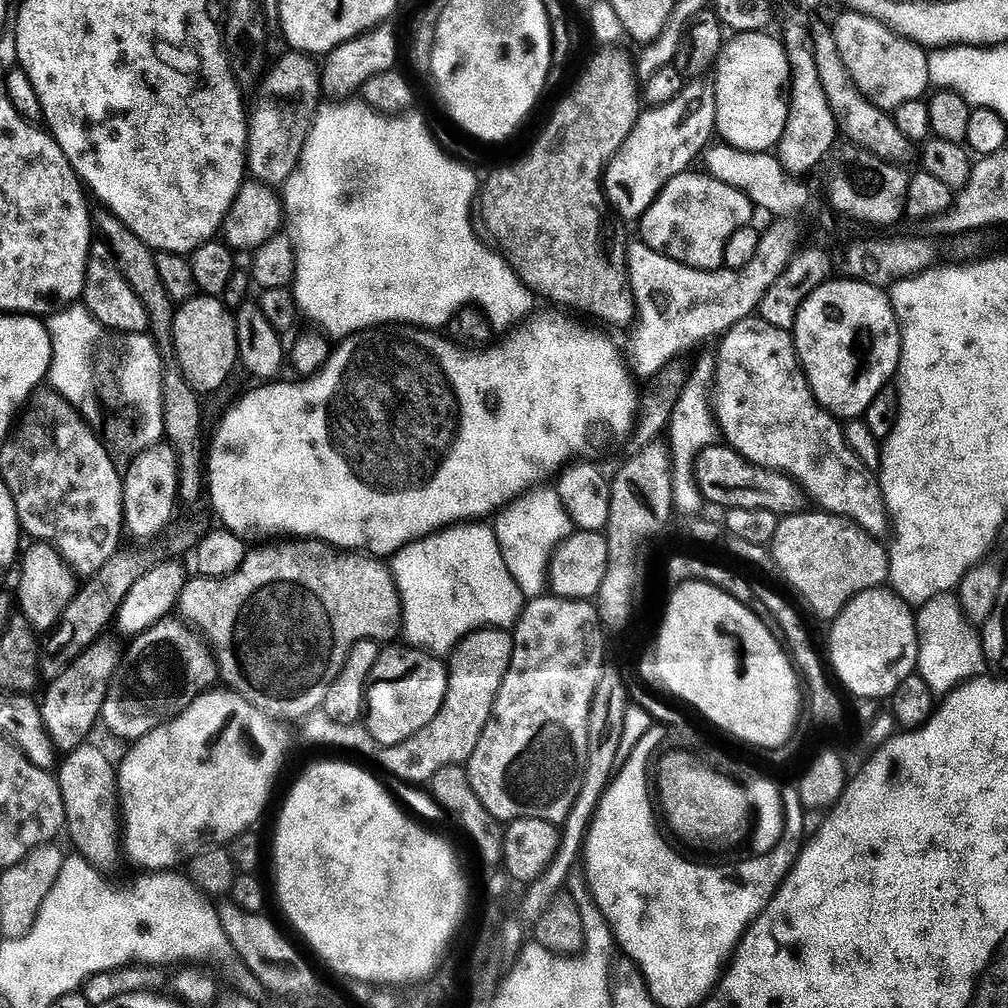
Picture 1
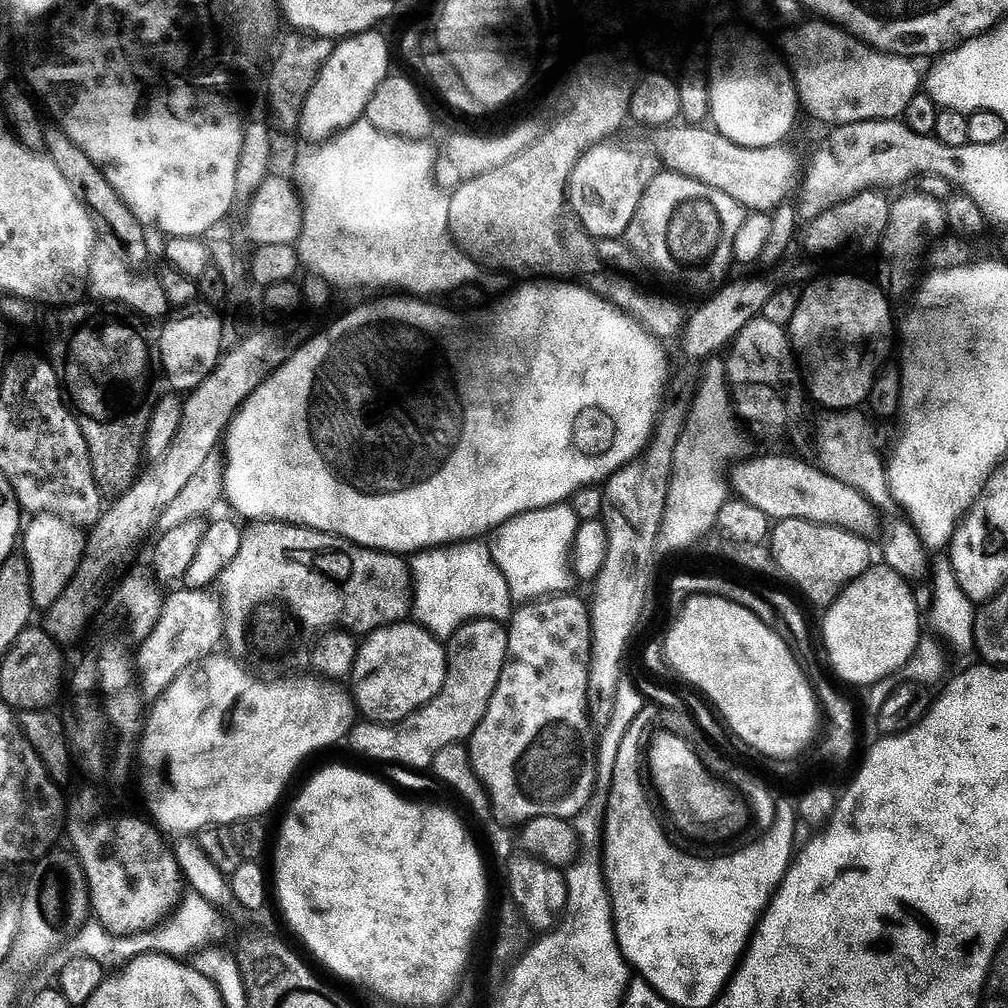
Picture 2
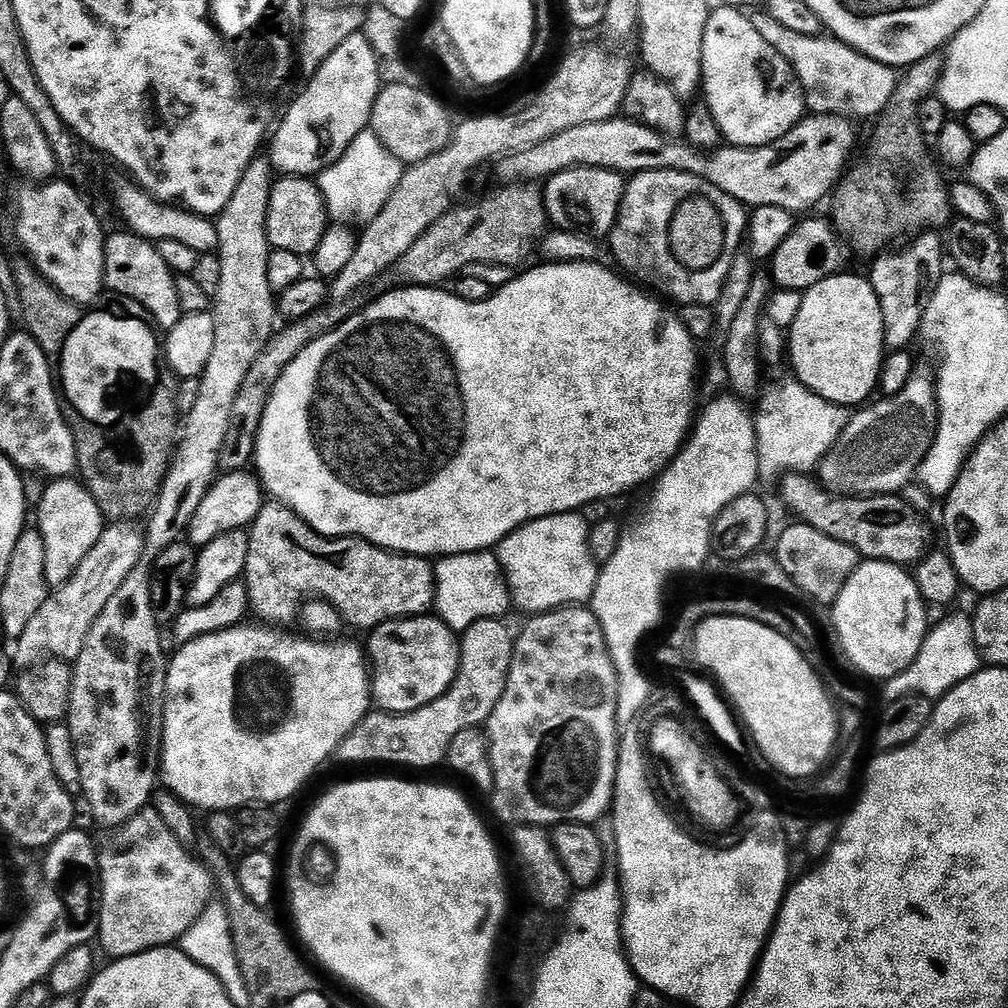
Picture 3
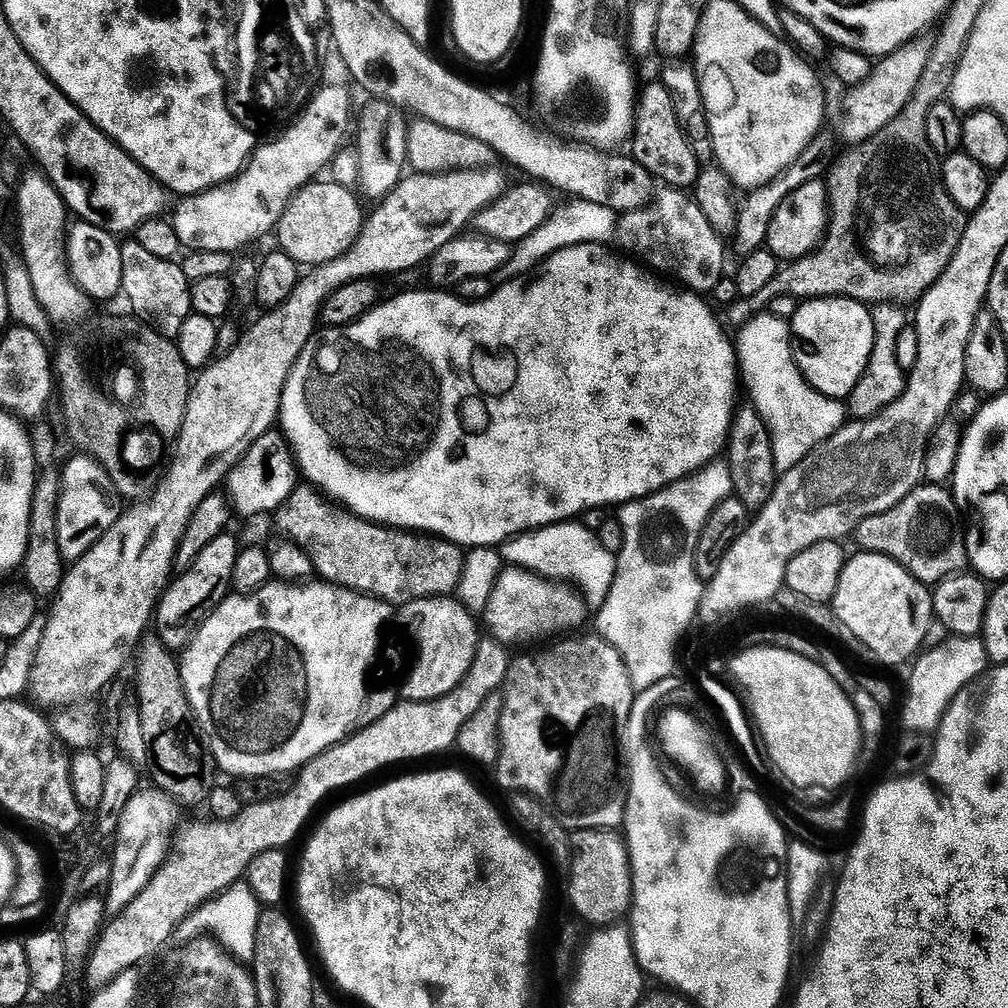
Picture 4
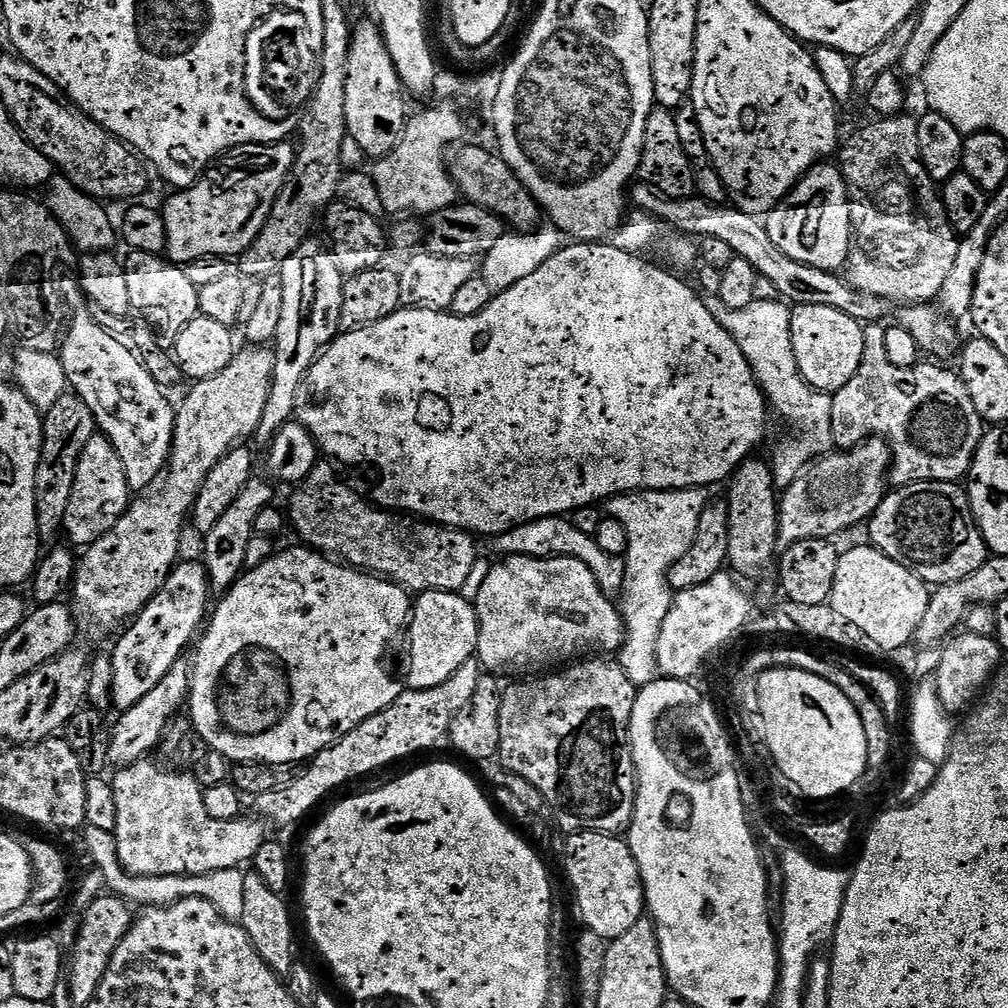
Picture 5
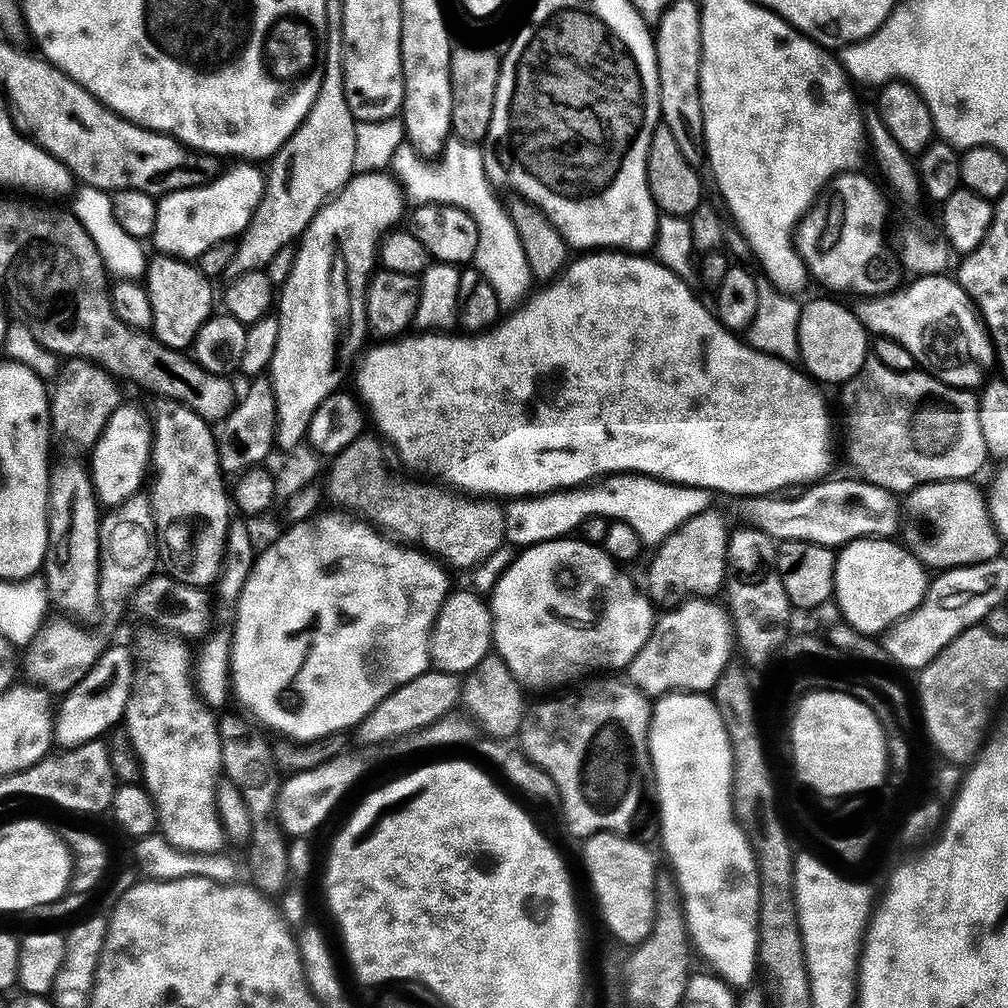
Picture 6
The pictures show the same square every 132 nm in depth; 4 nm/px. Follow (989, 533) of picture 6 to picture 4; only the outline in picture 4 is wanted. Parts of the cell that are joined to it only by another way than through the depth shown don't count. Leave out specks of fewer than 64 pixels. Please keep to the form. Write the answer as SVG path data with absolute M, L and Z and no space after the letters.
M924 482L906 494L898 506L890 506L890 510L882 514L869 514L861 520L854 533L855 547L890 558L921 584L934 586L939 580L969 567L968 544L960 529L960 516L962 512L956 506L956 497L947 487Z

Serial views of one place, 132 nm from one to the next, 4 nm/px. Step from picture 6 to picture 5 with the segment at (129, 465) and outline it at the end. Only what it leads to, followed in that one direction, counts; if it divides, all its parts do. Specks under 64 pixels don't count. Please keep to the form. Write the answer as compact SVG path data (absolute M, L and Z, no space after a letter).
M97 434L86 446L78 466L74 482L74 494L70 496L70 510L66 510L63 531L76 544L87 546L98 542L120 521L130 503L130 485L125 464L111 441Z

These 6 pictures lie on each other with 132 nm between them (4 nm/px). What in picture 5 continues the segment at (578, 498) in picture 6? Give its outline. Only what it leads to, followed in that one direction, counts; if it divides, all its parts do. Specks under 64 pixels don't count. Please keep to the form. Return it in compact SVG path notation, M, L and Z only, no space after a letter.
M677 488L671 492L625 492L607 501L606 512L611 519L622 522L628 535L628 554L624 574L624 591L618 600L624 617L626 635L624 647L618 653L620 668L637 686L651 684L657 679L656 647L662 622L670 608L674 590L668 581L668 572L678 558L690 550L698 534L702 510L710 503L709 493L702 488Z

